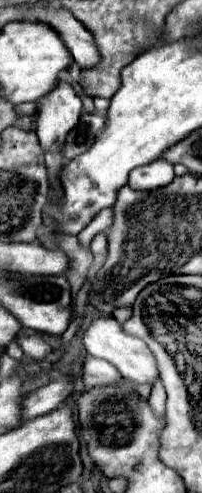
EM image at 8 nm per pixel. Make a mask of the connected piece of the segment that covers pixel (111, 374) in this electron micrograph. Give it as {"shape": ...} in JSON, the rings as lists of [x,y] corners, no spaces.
{"shape":[[[85,355],[83,359],[83,385],[85,387],[101,387],[101,385],[115,383],[119,379],[121,375],[111,363],[97,359],[93,355]]]}

